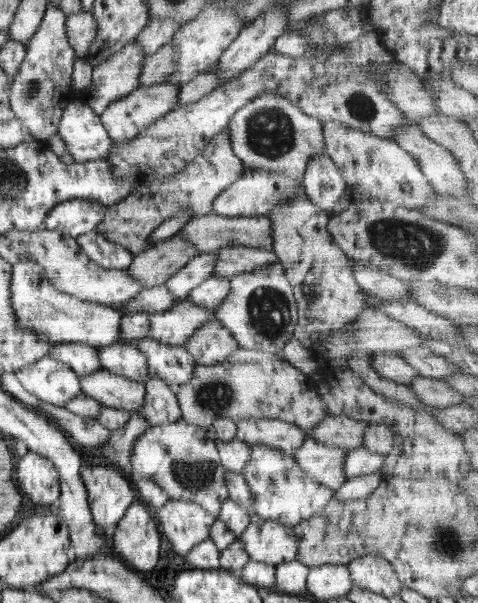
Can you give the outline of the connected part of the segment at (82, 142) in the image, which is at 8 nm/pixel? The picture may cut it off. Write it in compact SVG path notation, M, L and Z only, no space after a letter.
M79 97L67 104L57 133L76 164L106 157L114 143L99 115Z

